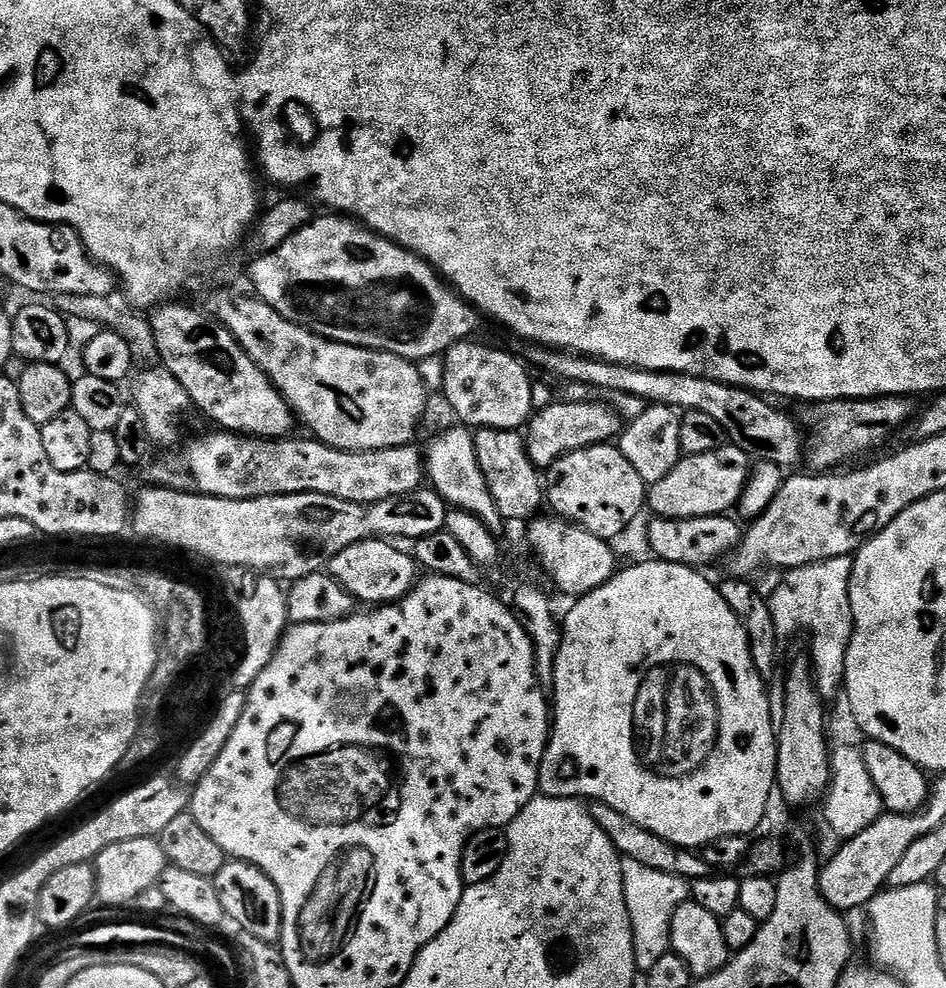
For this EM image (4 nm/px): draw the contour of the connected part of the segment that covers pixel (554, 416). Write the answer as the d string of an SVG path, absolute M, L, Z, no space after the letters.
M595 399L580 402L553 402L537 411L526 425L528 453L537 469L546 470L558 458L575 448L589 448L591 444L615 441L622 431L622 419L607 403L596 404Z

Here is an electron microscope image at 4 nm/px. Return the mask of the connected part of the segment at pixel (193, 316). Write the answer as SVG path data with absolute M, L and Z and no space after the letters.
M165 302L150 312L150 323L153 330L156 354L159 363L186 390L191 407L197 408L208 420L216 423L217 429L234 432L242 436L255 436L265 440L278 440L289 435L288 432L294 425L294 413L292 407L286 402L286 398L270 382L270 378L257 364L246 354L246 350L234 338L232 331L211 315L203 316L196 308L187 308L180 302Z

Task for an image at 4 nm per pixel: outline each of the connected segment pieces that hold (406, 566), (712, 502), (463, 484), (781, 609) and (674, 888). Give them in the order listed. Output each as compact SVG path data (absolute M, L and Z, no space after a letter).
M383 538L354 542L330 558L326 571L361 605L397 604L418 579L415 555L411 551L403 552L399 546L399 543Z
M731 442L723 448L714 450L710 454L698 454L697 456L684 456L662 482L651 485L646 492L646 504L653 517L662 518L702 518L703 516L723 516L731 513L739 505L740 496L748 484L749 477L752 475L754 464L750 457L741 448L736 448Z
M467 427L448 428L441 436L436 436L426 447L426 476L431 487L453 509L469 512L477 516L493 534L500 534L506 528L506 521L498 514L494 498L486 486L486 478L478 466L476 442Z
M839 556L789 569L783 575L782 584L767 599L777 637L784 638L798 632L810 635L809 657L813 677L821 697L826 700L843 687L846 651L855 632L849 600L853 562L852 556Z
M622 858L623 893L626 894L627 913L630 914L634 956L637 971L646 972L663 954L671 949L669 942L670 922L673 912L690 896L689 883L677 876L640 865L634 859Z

